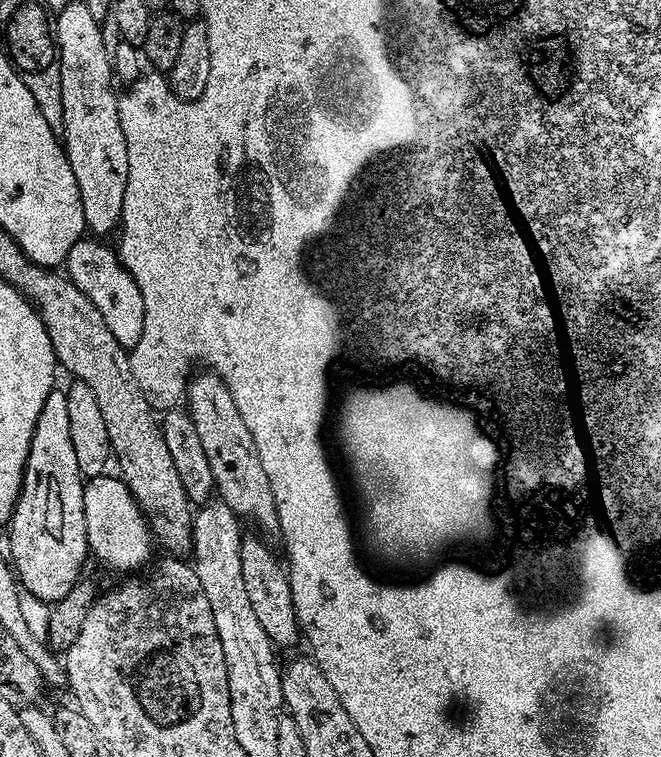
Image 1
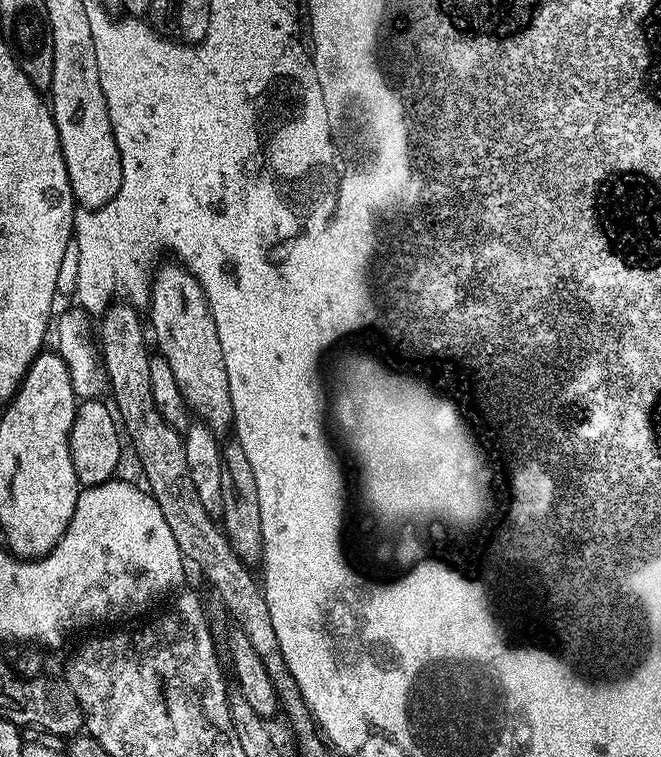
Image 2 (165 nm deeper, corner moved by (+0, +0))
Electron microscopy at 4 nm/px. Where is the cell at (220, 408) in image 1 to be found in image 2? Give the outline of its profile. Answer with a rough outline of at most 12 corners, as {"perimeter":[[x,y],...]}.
{"perimeter":[[179,262],[152,274],[150,336],[191,415],[232,403],[212,311]]}

